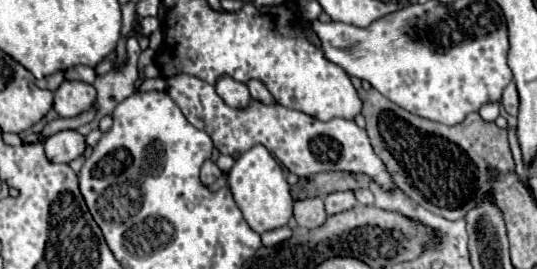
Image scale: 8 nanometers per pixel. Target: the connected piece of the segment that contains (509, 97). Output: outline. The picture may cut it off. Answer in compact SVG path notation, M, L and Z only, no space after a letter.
M511 81L505 91L503 91L503 97L501 97L501 105L505 107L505 111L509 115L517 115L517 109L519 109L519 95L517 95L517 89L515 89L515 83Z

